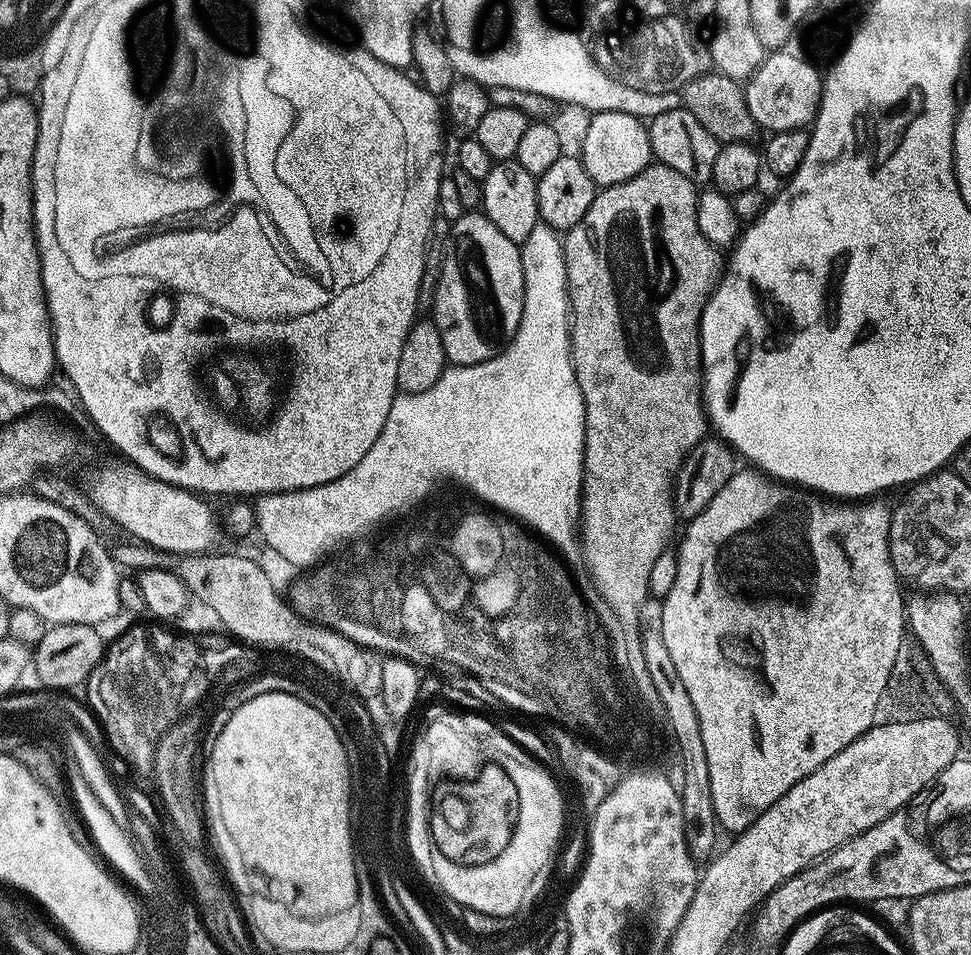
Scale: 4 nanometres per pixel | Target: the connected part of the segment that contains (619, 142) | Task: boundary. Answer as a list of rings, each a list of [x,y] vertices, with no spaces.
[[[595,113],[590,130],[586,130],[578,159],[584,164],[586,174],[590,174],[598,186],[621,184],[634,178],[654,160],[645,121],[626,113]]]

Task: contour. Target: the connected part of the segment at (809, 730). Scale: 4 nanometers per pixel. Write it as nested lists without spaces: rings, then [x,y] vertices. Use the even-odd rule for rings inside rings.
[[[737,470],[730,478],[730,482],[726,482],[726,486],[722,486],[722,490],[718,490],[718,494],[714,494],[714,498],[710,498],[710,506],[706,506],[706,510],[702,510],[702,514],[687,521],[688,533],[685,534],[680,548],[678,547],[677,577],[674,579],[674,586],[671,587],[670,592],[662,599],[661,624],[659,626],[659,636],[664,639],[666,650],[670,650],[670,658],[674,661],[671,671],[677,672],[682,677],[686,691],[690,694],[690,702],[694,702],[694,710],[698,710],[698,722],[702,726],[702,746],[706,746],[706,762],[710,766],[710,794],[714,798],[716,819],[721,829],[729,828],[732,834],[746,831],[760,816],[760,813],[767,810],[771,804],[776,804],[778,798],[785,796],[799,780],[806,778],[826,762],[830,762],[830,758],[834,758],[834,754],[838,754],[846,746],[850,746],[850,742],[854,742],[863,732],[867,732],[869,728],[873,727],[875,707],[878,706],[880,696],[890,686],[888,679],[893,679],[895,662],[902,656],[900,642],[903,634],[906,634],[906,596],[900,593],[902,580],[896,575],[896,568],[892,564],[890,546],[888,545],[890,522],[892,521],[889,505],[879,504],[876,498],[869,499],[867,501],[869,504],[858,504],[862,502],[835,504],[837,502],[835,499],[825,498],[804,486],[793,486],[791,483],[781,482],[760,470],[752,471],[754,472]]]

